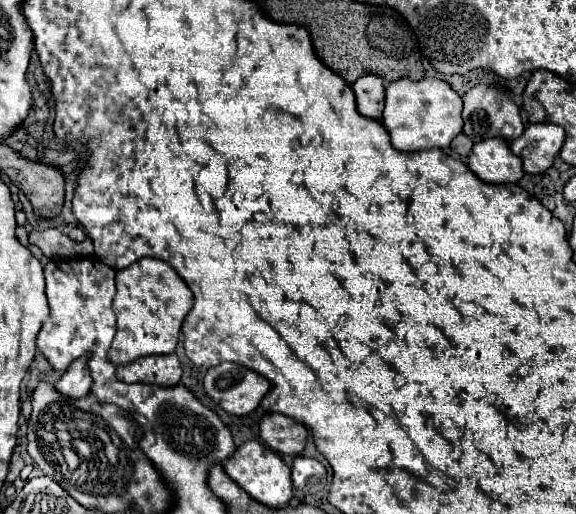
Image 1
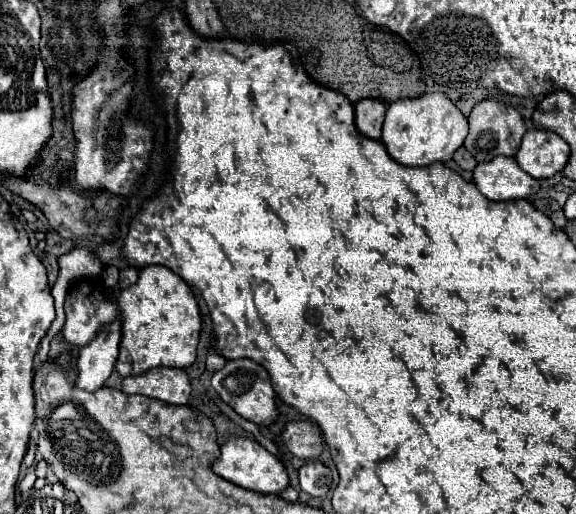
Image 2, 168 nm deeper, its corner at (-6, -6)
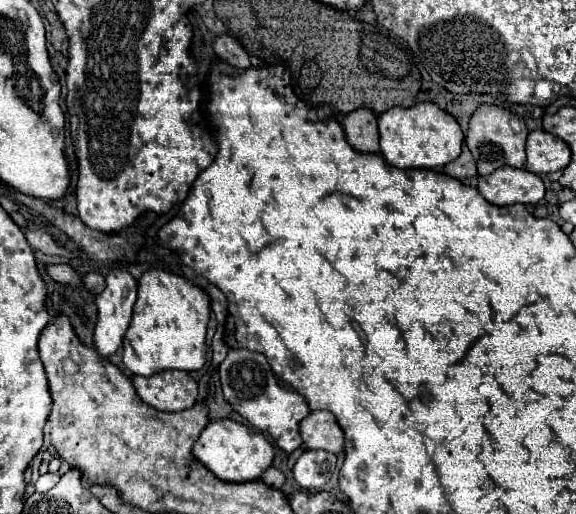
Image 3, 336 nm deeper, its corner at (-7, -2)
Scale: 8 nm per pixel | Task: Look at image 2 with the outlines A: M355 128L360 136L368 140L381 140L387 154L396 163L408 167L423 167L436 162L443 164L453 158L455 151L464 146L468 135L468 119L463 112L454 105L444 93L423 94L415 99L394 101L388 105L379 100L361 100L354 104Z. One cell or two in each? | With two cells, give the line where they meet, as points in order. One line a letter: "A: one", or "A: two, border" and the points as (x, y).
A: two, border (387, 105), (381, 125), (380, 139)

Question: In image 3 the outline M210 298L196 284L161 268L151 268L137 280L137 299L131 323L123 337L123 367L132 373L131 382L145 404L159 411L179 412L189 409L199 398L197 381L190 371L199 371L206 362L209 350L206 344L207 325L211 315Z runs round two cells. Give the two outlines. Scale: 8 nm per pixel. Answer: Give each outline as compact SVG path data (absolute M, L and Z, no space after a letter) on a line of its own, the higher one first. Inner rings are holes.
M151 268L137 280L137 299L131 323L123 337L122 363L132 375L150 377L165 370L199 371L206 362L209 350L206 344L207 325L211 315L210 298L196 284L161 268Z
M165 370L150 377L133 375L131 382L140 400L159 411L189 409L200 396L197 381L184 370Z

